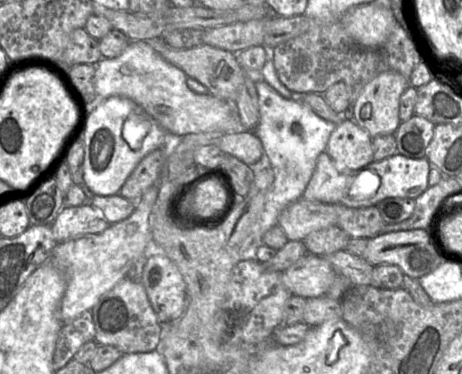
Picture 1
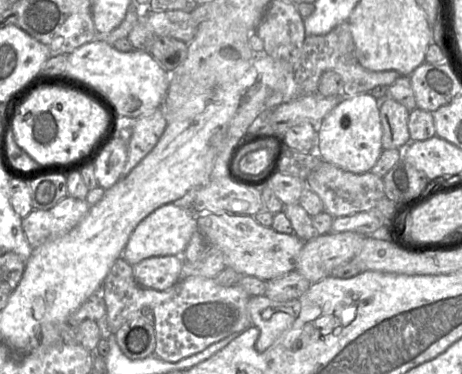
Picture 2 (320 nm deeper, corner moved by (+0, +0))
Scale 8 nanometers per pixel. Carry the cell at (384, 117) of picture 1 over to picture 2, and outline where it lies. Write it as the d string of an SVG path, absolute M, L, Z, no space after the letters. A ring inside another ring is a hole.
M388 97L380 101L379 112L382 125L382 149L403 150L411 142L408 130L410 112Z

